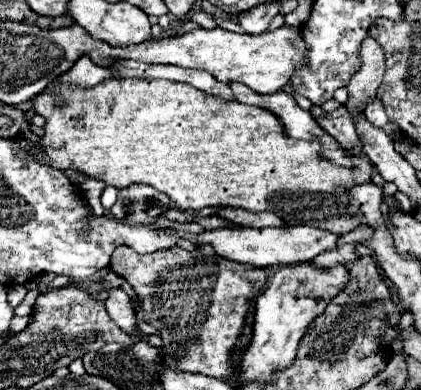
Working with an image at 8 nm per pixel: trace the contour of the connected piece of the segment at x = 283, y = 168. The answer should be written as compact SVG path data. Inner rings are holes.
M111 78L101 82L101 86L95 86L91 90L79 90L75 86L59 86L61 88L61 96L65 98L65 106L57 106L53 102L53 88L47 88L41 92L41 96L37 96L33 100L33 108L37 114L41 114L47 124L45 124L45 136L39 142L43 152L43 158L57 170L79 170L91 178L97 178L101 182L105 182L107 186L115 186L115 188L127 188L131 184L147 184L153 186L155 190L167 194L181 210L201 210L205 206L235 206L235 208L245 208L249 212L275 212L285 224L303 224L303 226L315 226L315 228L323 228L335 234L345 234L351 232L353 228L357 228L361 224L361 212L349 214L347 206L349 206L349 190L357 184L365 184L373 178L373 164L369 162L367 156L357 156L353 154L353 150L345 150L353 162L353 168L343 168L339 164L329 162L327 158L321 156L321 142L317 140L293 140L285 134L285 128L281 124L281 120L265 110L265 108L257 108L257 106L249 106L249 104L241 104L237 100L223 100L217 96L209 96L189 84L181 84L181 82L171 82L171 80L153 80L153 82L143 82L137 78L127 78L127 80L119 80L119 78Z

